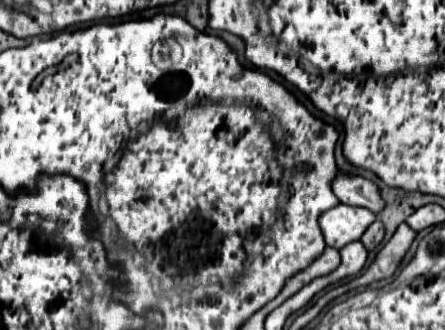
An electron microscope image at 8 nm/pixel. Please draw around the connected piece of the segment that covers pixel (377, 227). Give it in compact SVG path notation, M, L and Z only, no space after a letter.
M375 220L375 222L373 222L373 224L371 224L367 230L365 230L365 234L363 234L361 242L367 246L367 250L375 250L375 248L381 244L383 236L385 236L385 230L383 230L383 222Z

